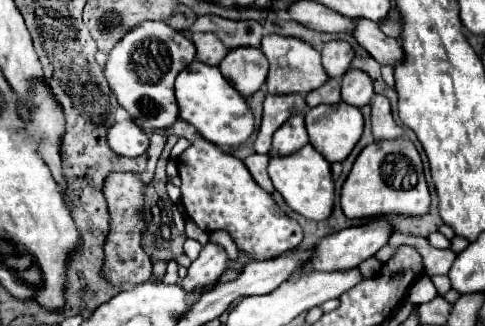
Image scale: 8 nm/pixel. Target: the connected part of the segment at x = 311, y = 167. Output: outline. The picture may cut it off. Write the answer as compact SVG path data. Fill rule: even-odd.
M307 143L303 149L291 153L291 155L271 155L267 173L269 173L275 189L283 195L285 203L293 211L297 211L303 217L313 219L313 221L325 221L331 215L333 197L335 197L331 165L313 149L313 145Z

